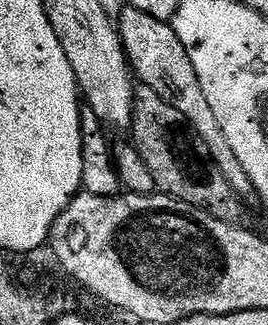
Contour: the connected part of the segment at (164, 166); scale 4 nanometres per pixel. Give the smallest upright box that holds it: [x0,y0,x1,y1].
[132,84,246,223]

